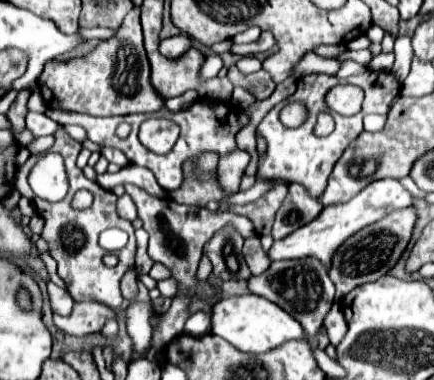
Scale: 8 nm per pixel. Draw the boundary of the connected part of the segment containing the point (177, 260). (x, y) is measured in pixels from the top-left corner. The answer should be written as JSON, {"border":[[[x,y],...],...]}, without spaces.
{"border":[[[126,184],[125,191],[135,201],[139,219],[143,221],[143,229],[149,233],[149,257],[157,263],[163,263],[169,267],[171,277],[177,281],[179,291],[177,297],[189,297],[189,299],[205,299],[211,307],[215,305],[215,293],[217,289],[209,281],[197,279],[197,267],[199,259],[203,255],[203,245],[223,227],[231,225],[235,227],[243,237],[255,235],[255,229],[251,221],[243,215],[231,213],[231,211],[209,211],[207,207],[201,205],[179,205],[173,199],[161,199],[153,197],[147,191],[139,189],[137,185]]]}

